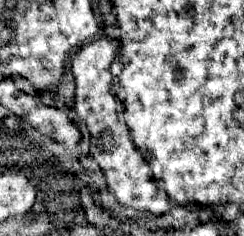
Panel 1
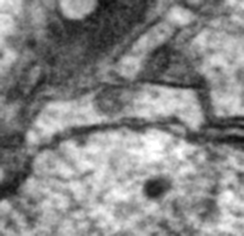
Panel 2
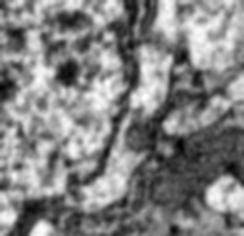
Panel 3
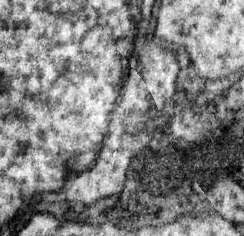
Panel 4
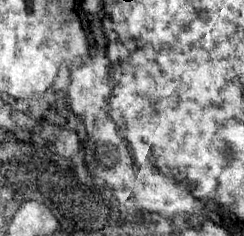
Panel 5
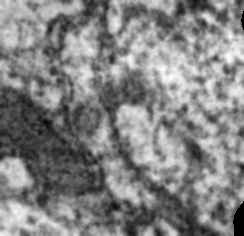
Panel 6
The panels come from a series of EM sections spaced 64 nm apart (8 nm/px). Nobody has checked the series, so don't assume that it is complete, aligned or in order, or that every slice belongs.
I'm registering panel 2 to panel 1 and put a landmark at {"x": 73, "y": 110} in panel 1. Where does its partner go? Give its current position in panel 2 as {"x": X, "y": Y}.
{"x": 144, "y": 77}

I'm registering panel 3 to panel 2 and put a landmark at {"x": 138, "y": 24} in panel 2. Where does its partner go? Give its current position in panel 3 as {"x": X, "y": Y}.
{"x": 220, "y": 130}

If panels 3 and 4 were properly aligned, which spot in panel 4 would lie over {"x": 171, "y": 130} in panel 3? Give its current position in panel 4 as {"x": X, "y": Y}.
{"x": 176, "y": 138}

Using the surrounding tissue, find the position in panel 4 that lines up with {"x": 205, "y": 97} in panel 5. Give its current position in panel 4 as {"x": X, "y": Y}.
{"x": 43, "y": 88}

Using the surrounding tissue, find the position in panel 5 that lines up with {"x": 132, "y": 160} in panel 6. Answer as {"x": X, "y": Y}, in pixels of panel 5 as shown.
{"x": 166, "y": 167}

